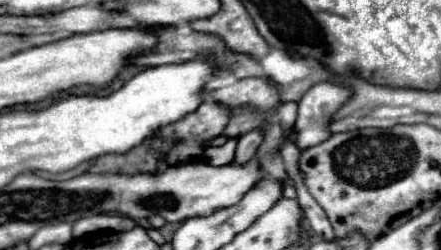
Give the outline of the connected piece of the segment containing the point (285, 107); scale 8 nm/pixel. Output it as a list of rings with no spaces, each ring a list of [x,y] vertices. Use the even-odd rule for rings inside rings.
[[[281,103],[277,115],[279,115],[279,119],[281,119],[283,131],[289,129],[289,127],[293,127],[295,117],[297,117],[297,103]]]

